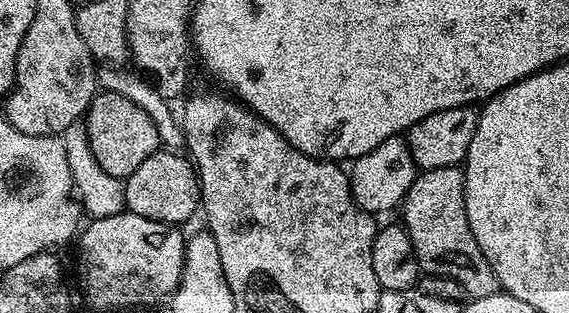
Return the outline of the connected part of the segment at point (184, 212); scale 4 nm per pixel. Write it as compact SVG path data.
M160 149L129 175L124 181L125 208L129 214L180 225L194 211L197 212L201 202L197 170L182 155L176 151Z

